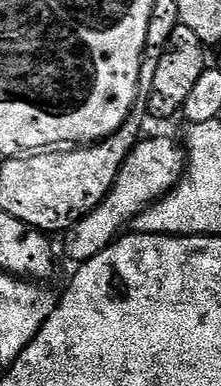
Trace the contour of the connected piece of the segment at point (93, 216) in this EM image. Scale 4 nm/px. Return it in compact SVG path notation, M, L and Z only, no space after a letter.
M148 137L143 138L135 145L134 151L127 156L126 162L119 169L118 179L115 180L114 187L108 192L108 197L91 212L88 217L83 217L74 227L68 229L68 232L63 234L64 253L70 260L75 263L83 263L94 259L94 255L101 253L104 248L111 245L117 237L132 223L136 217L143 213L149 206L155 204L165 196L184 175L184 170L187 168L187 154L180 146L168 137Z

